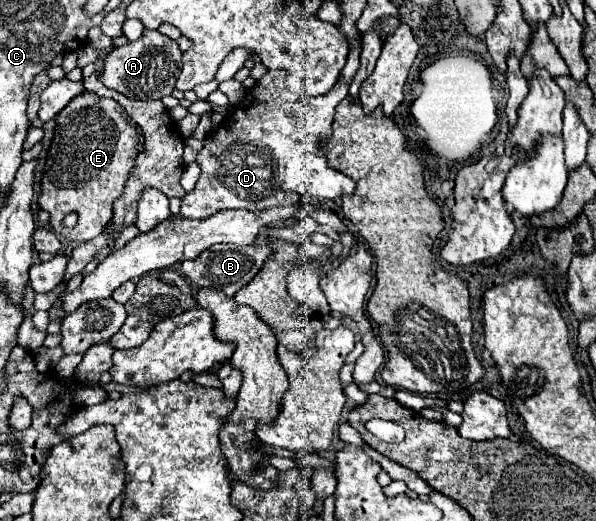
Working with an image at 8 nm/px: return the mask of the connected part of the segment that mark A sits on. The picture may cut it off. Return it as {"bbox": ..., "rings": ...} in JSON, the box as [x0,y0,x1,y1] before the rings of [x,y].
{"bbox":[102,30,182,100],"rings":[[[144,30],[142,36],[126,46],[114,46],[104,58],[102,82],[128,98],[136,100],[160,100],[170,96],[182,68],[182,50],[176,40],[160,34],[158,30]]]}

